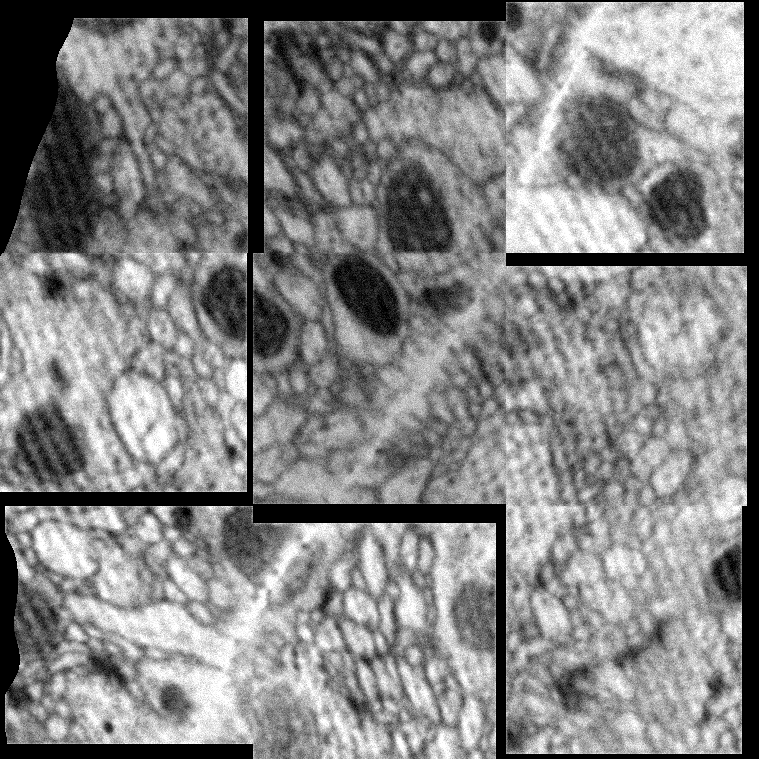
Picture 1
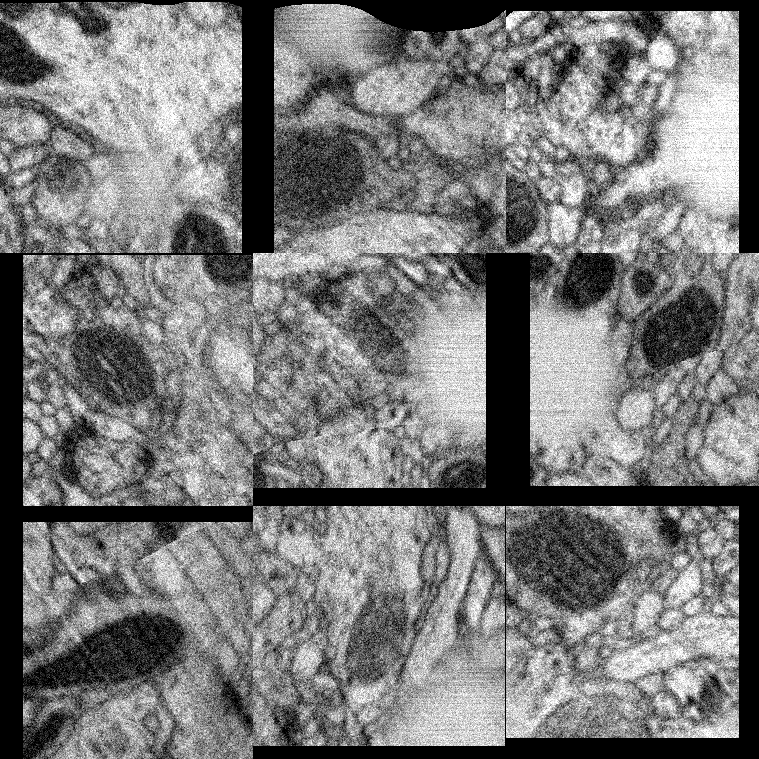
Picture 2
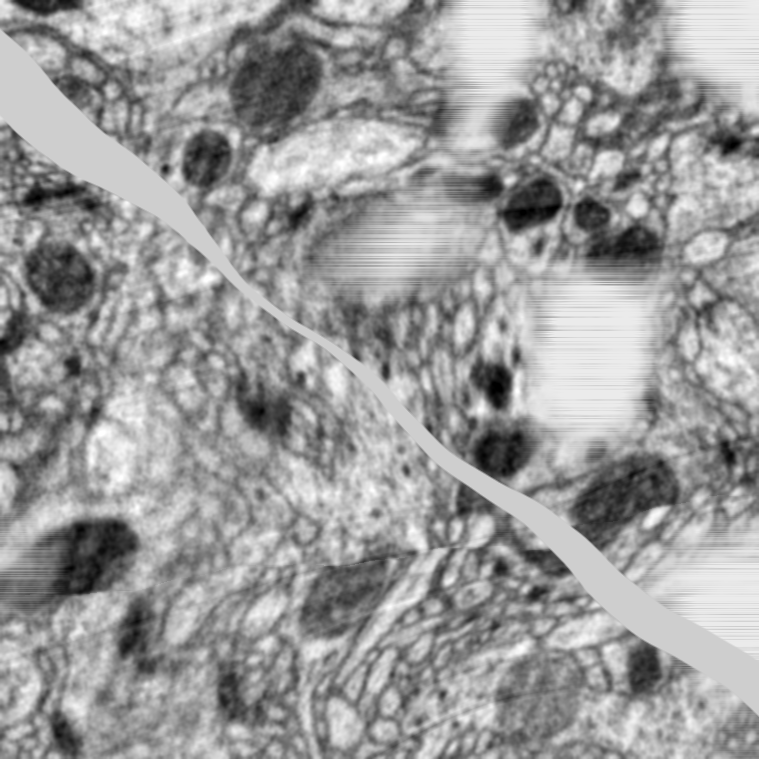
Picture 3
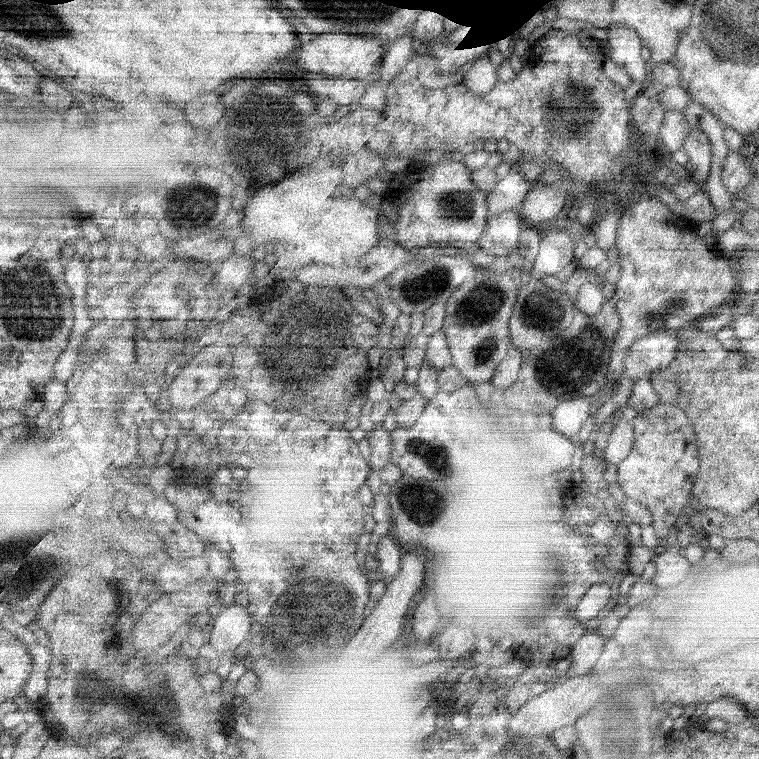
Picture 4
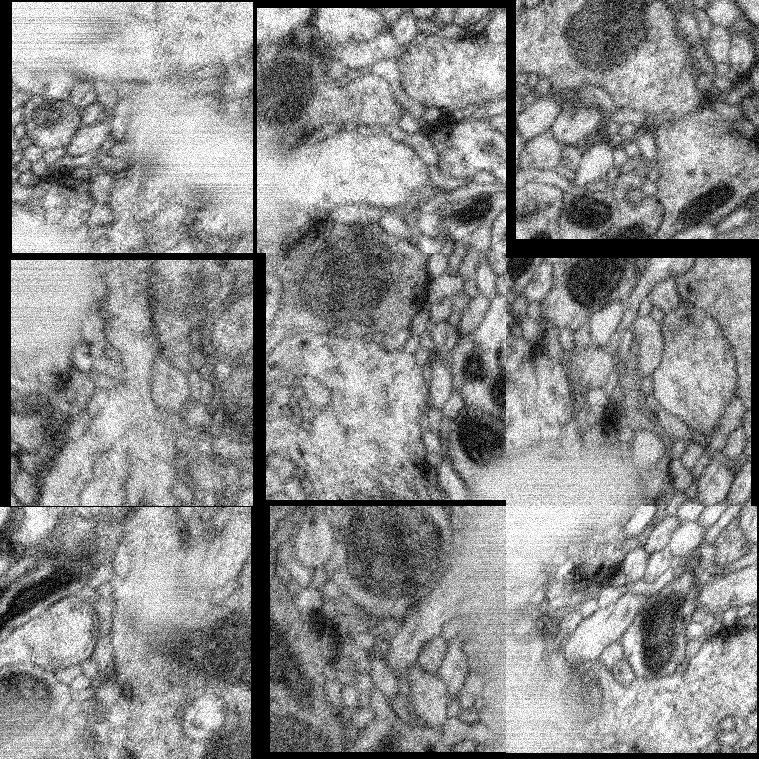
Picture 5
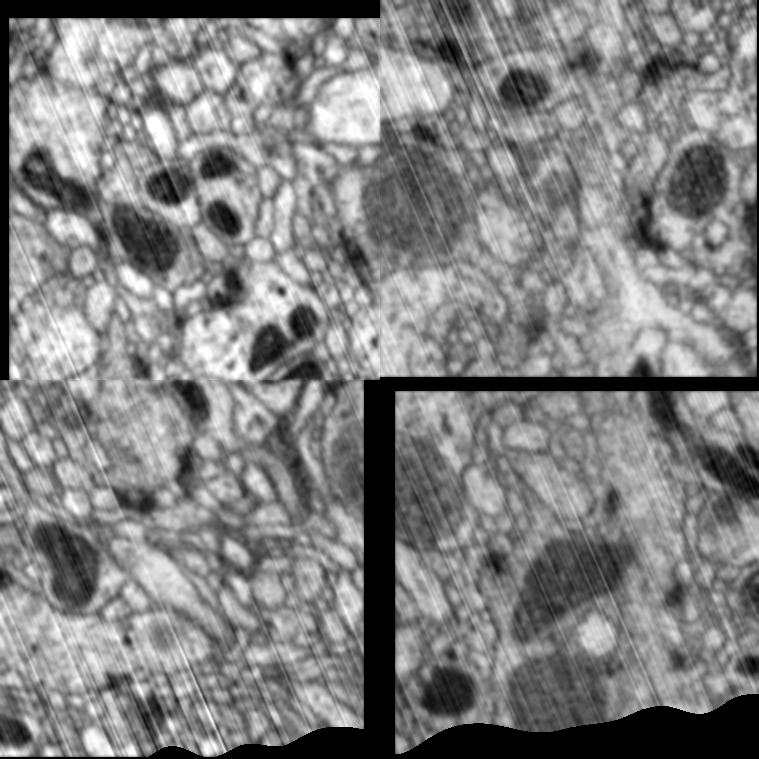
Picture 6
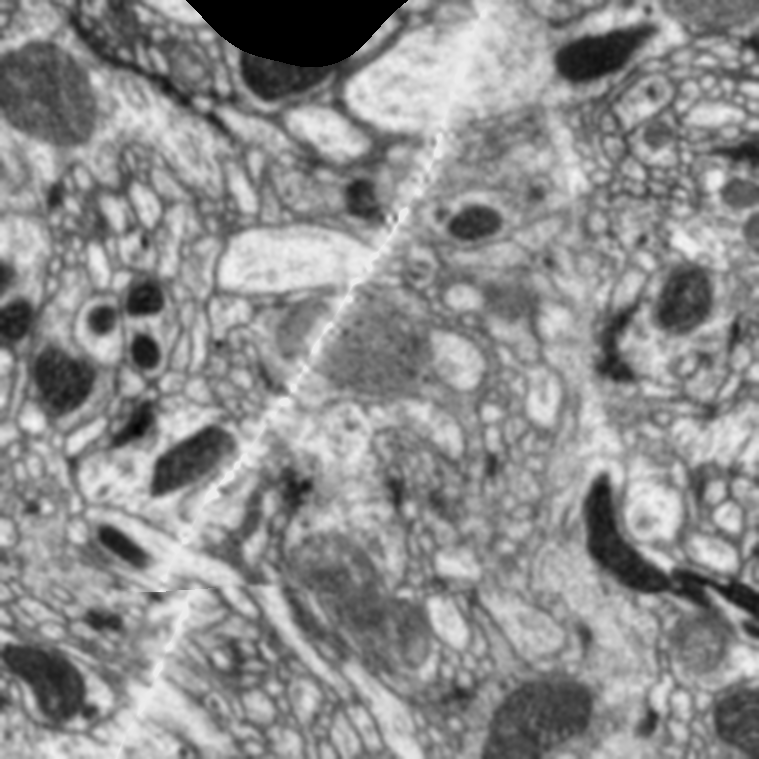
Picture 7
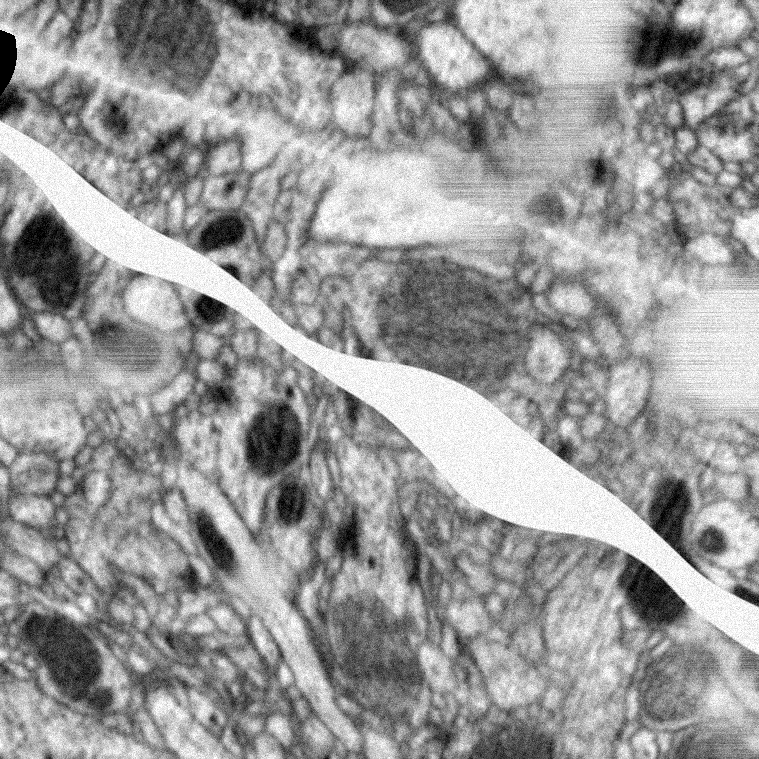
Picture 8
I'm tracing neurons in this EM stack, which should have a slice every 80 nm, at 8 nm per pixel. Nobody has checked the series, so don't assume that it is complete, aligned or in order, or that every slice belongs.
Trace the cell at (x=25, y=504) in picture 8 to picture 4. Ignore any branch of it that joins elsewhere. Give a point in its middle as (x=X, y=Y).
(x=672, y=567)

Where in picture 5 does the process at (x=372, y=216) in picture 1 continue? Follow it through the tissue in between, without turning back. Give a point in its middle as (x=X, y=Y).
(x=542, y=154)

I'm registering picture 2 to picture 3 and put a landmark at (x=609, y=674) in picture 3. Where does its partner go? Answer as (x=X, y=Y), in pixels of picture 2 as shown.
(x=676, y=698)

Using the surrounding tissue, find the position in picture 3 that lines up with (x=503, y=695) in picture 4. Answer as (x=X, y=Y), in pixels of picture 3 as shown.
(x=525, y=625)

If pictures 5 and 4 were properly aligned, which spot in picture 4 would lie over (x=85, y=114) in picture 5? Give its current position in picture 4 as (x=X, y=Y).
(x=63, y=120)

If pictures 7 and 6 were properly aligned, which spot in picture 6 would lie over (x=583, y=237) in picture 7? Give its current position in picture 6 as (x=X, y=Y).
(x=612, y=110)

